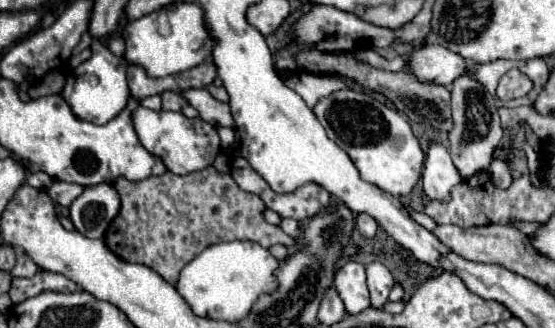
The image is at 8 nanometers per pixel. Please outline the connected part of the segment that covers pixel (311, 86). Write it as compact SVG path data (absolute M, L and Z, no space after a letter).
M294 71L292 75L284 77L284 83L296 91L308 107L314 107L316 101L324 95L330 95L332 91L338 91L340 87L348 87L340 77L328 77L328 75L312 75L306 71Z

